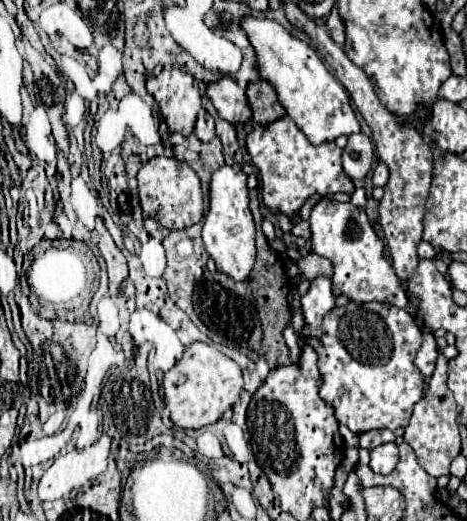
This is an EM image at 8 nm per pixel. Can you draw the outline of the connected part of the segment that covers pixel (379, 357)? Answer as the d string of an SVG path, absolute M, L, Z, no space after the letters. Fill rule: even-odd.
M374 301L348 303L324 317L322 331L322 339L316 343L324 379L320 397L336 409L338 423L354 433L406 427L414 403L424 393L422 375L414 365L422 333L410 313Z

